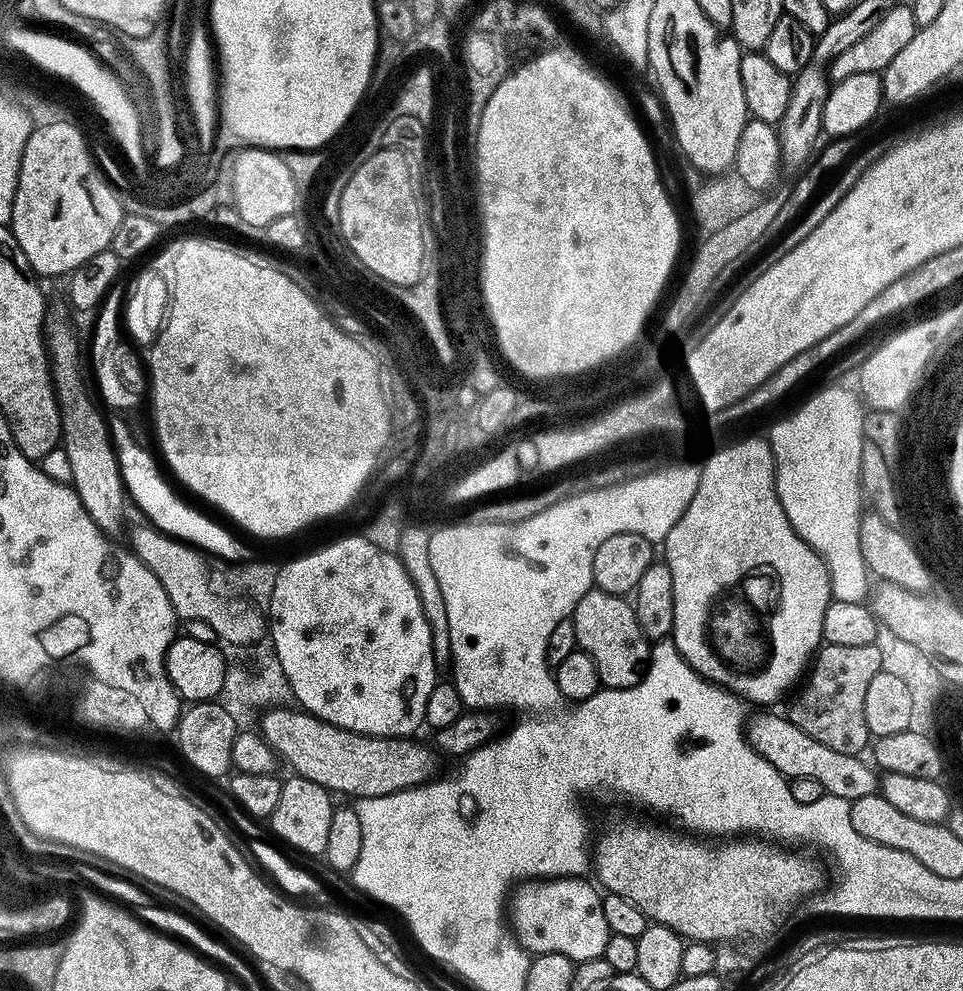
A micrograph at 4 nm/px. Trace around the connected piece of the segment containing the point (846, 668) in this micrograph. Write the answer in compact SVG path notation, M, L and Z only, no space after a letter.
M879 643L866 646L824 644L811 661L810 671L803 681L804 689L791 697L792 705L786 710L786 716L794 726L823 746L841 754L861 755L870 744L866 726L866 690L870 690L870 682L874 682L881 671L882 660L883 650Z

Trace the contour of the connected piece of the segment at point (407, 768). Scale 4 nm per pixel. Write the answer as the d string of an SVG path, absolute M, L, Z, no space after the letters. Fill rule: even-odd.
M272 706L259 719L259 731L264 740L276 751L277 757L292 767L297 776L310 778L318 786L328 789L329 793L345 792L351 798L362 796L389 796L401 792L404 788L417 788L426 784L437 775L438 756L431 747L419 744L416 738L389 738L387 736L363 736L361 732L351 732L345 728L336 728L319 720L310 712L297 710L295 707Z

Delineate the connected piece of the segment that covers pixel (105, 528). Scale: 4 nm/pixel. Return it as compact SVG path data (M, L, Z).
M56 316L47 321L46 324L46 347L48 358L52 369L52 386L56 390L56 401L60 404L60 431L62 433L62 447L68 466L67 475L72 475L70 479L71 487L76 489L78 498L82 506L86 506L86 514L94 518L94 522L107 536L119 537L120 527L124 524L124 500L126 504L126 493L124 491L124 479L120 476L120 467L116 461L116 451L112 448L112 433L109 421L104 421L100 417L100 412L96 409L97 401L88 397L88 388L84 385L84 376L80 373L80 344L76 341L78 332L71 323L68 324L62 317Z

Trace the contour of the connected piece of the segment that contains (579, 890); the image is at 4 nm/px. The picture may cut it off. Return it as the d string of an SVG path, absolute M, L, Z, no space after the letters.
M541 878L521 883L511 893L510 927L525 952L557 952L566 954L566 958L573 962L603 957L610 933L606 926L606 914L602 914L602 896L595 883L587 884L586 881L584 878Z

